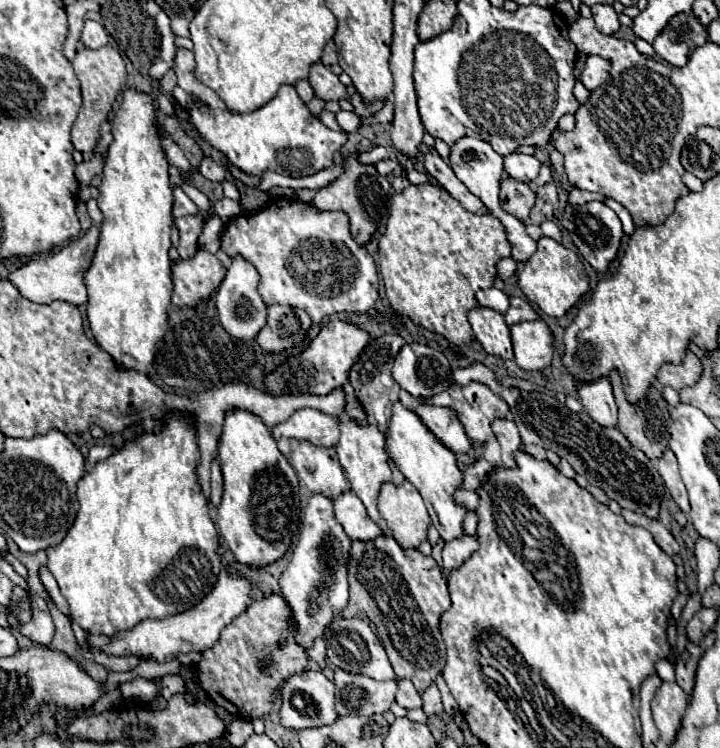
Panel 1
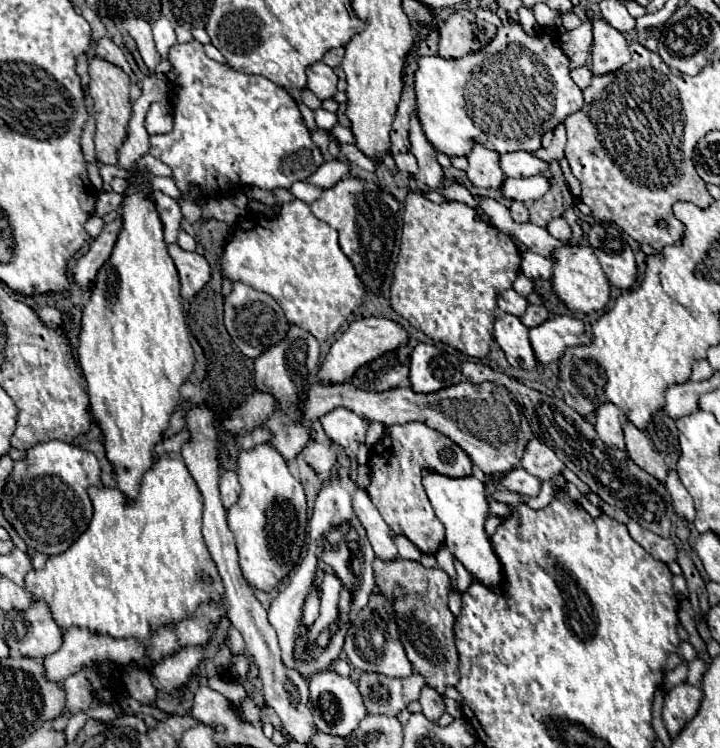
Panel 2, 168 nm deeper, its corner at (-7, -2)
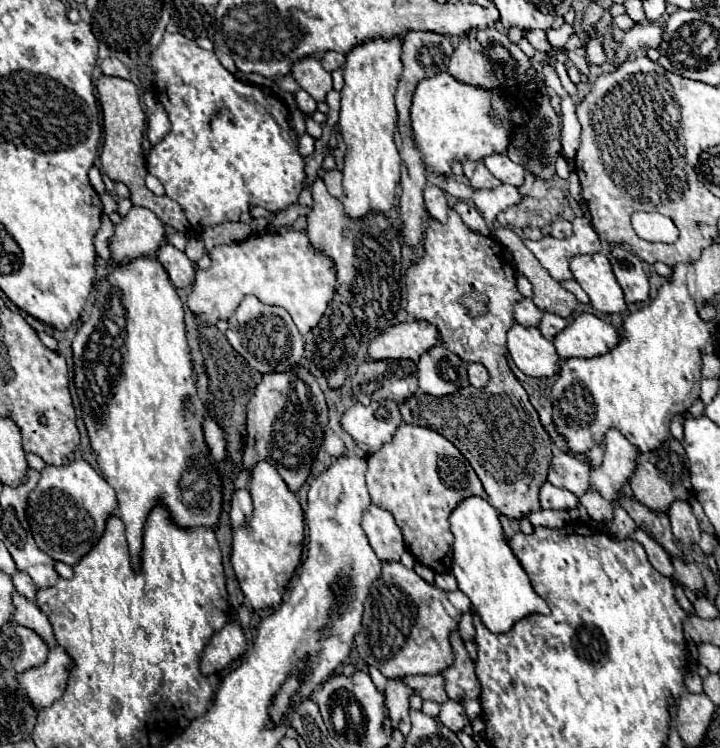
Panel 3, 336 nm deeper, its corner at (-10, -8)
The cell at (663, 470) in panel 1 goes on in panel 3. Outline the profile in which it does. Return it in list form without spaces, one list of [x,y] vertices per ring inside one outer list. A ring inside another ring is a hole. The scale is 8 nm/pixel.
[[[674,501],[668,509],[668,517],[672,523],[672,533],[682,545],[700,543],[700,525],[688,501]]]

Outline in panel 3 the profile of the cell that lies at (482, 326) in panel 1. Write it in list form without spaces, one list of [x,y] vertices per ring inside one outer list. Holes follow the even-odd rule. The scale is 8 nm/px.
[[[516,323],[508,331],[508,351],[516,367],[528,377],[552,377],[560,369],[560,359],[554,345],[544,339],[538,327]]]

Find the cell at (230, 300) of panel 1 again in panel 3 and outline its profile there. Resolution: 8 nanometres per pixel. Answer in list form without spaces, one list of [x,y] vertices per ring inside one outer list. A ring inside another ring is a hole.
[[[244,297],[238,305],[236,313],[228,321],[226,339],[238,351],[250,367],[260,373],[274,373],[274,371],[290,371],[304,359],[304,339],[294,325],[290,313],[282,307],[264,305],[256,297]]]

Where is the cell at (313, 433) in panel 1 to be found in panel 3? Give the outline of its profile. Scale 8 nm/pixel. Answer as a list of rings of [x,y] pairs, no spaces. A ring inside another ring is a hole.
[[[384,399],[378,403],[356,403],[342,415],[342,427],[348,431],[360,449],[370,455],[394,437],[394,431],[402,425],[400,403]]]

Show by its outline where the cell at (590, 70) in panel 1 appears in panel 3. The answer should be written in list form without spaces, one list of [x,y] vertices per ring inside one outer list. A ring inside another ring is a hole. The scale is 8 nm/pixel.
[[[636,23],[620,41],[616,49],[616,61],[622,63],[628,59],[630,51],[636,51],[640,47],[658,47],[662,41],[662,27],[656,23]]]

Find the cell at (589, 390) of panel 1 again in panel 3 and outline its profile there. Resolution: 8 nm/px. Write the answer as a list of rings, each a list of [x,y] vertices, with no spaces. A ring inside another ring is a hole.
[[[610,429],[606,433],[604,461],[590,477],[592,485],[604,499],[614,501],[618,491],[632,479],[634,467],[638,467],[638,451],[620,431]]]

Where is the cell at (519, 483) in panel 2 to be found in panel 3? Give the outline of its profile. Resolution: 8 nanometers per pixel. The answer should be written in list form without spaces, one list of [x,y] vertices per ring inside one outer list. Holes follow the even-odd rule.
[[[544,483],[542,489],[540,489],[540,505],[542,509],[562,509],[562,511],[568,511],[568,509],[574,509],[580,505],[578,497],[566,489],[560,489],[560,487],[554,487],[552,483]]]

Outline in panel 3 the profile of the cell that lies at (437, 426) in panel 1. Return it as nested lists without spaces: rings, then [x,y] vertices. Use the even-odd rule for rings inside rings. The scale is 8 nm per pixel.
[[[400,425],[390,443],[368,455],[366,485],[372,503],[394,515],[414,559],[426,567],[434,567],[434,573],[450,573],[454,535],[448,517],[462,499],[472,495],[486,497],[466,457],[434,429]]]

